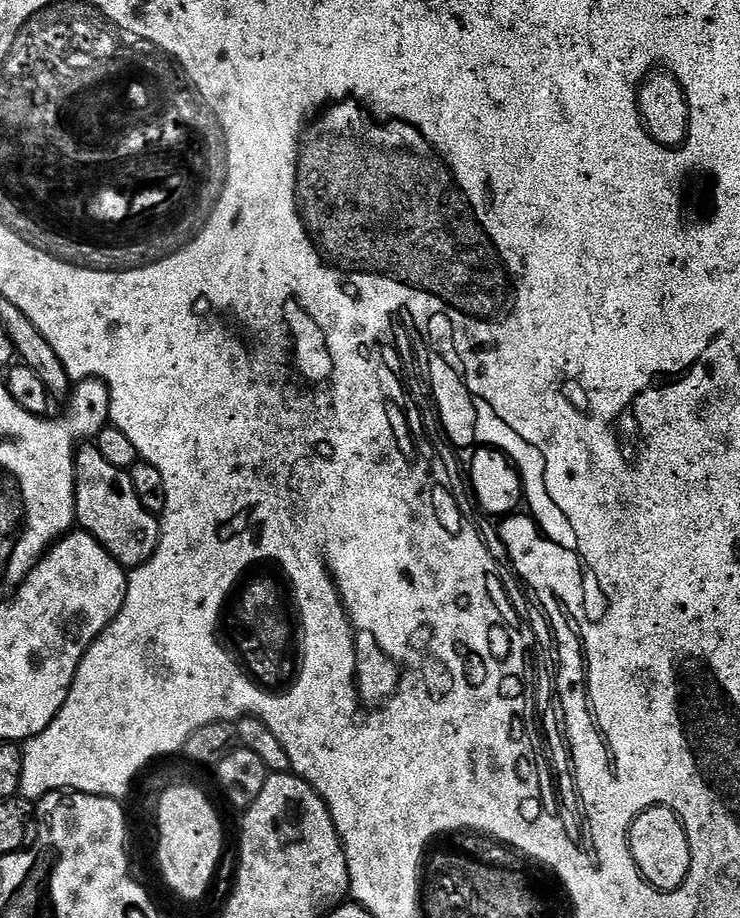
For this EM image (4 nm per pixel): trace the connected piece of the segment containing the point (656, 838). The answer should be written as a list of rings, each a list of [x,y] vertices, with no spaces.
[[[647,808],[645,812],[639,813],[629,823],[628,826],[628,845],[632,861],[638,866],[638,870],[644,876],[644,881],[658,889],[659,892],[673,892],[678,890],[686,882],[688,871],[694,866],[694,844],[688,841],[688,832],[684,829],[681,817],[669,808]]]

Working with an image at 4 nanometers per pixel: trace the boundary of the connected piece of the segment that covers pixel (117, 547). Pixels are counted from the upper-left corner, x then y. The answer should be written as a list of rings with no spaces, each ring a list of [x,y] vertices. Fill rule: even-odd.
[[[96,446],[86,447],[90,448],[81,447],[76,453],[76,524],[91,534],[124,569],[137,568],[151,558],[158,546],[160,521],[142,506],[142,502],[138,502],[131,479],[125,473],[123,476],[98,449],[92,448]]]

